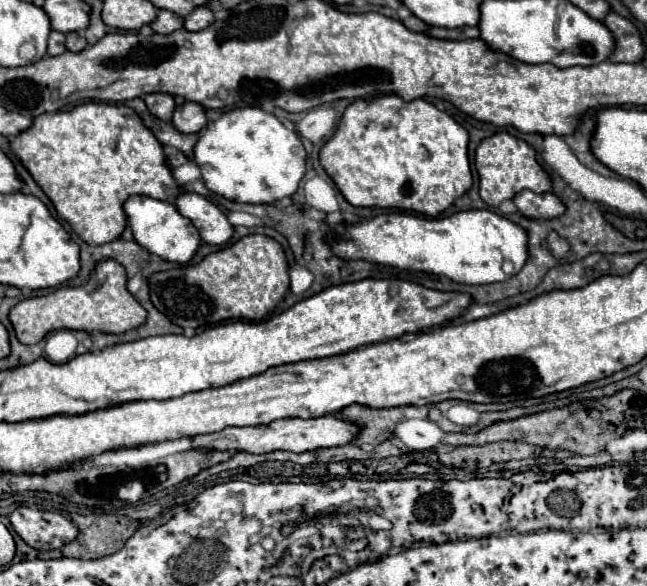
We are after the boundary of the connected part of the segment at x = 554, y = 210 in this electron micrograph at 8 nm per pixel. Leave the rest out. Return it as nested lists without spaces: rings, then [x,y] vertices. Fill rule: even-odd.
[[[522,191],[514,199],[516,207],[522,215],[534,217],[534,219],[554,219],[560,217],[566,211],[566,205],[562,199],[558,199],[552,191],[550,193],[534,193],[534,191]]]

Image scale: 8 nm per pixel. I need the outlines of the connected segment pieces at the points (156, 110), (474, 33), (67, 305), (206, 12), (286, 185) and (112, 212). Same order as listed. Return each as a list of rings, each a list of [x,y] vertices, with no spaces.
[[[152,93],[152,95],[146,95],[144,101],[146,101],[150,113],[156,115],[158,119],[162,119],[162,121],[170,121],[172,119],[172,113],[174,113],[174,107],[176,107],[172,95]]]
[[[432,27],[428,31],[428,35],[438,37],[438,39],[472,39],[472,37],[478,37],[480,31],[478,31],[478,27],[462,27],[462,29],[440,29],[440,27]]]
[[[116,277],[112,287],[98,287],[90,291],[90,287],[60,287],[48,295],[24,299],[10,311],[10,321],[16,331],[16,337],[24,345],[34,345],[42,341],[50,331],[56,329],[72,329],[72,331],[102,331],[102,333],[126,333],[146,323],[146,309],[134,299],[134,295],[126,289],[124,277]]]
[[[198,7],[198,9],[194,9],[194,13],[190,13],[190,17],[184,19],[184,27],[188,31],[202,31],[210,23],[214,23],[214,15],[212,15],[210,7]]]
[[[240,107],[226,111],[214,123],[206,125],[200,133],[198,145],[194,147],[194,161],[202,171],[206,187],[230,201],[238,203],[276,203],[292,197],[306,173],[306,151],[300,137],[286,129],[272,113],[258,107]]]
[[[84,103],[70,111],[38,115],[34,119],[34,125],[12,141],[12,151],[32,173],[42,191],[50,197],[58,217],[68,221],[70,227],[88,245],[110,243],[122,235],[122,231],[128,227],[128,217],[124,213],[124,203],[128,197],[148,195],[160,201],[168,201],[176,199],[182,193],[172,175],[172,169],[166,163],[162,143],[148,127],[144,127],[138,113],[126,105]]]

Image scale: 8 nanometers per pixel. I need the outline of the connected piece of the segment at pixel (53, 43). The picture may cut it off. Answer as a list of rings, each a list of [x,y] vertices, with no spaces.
[[[52,31],[48,39],[48,55],[62,55],[66,51],[66,35],[60,31]]]

